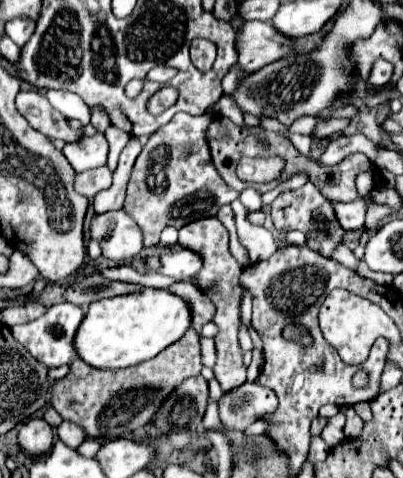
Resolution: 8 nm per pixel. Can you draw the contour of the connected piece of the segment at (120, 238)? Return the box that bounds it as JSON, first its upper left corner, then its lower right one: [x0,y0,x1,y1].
[91,209,143,261]

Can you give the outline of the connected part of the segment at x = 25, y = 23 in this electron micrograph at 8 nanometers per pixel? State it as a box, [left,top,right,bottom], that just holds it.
[5,17,35,47]

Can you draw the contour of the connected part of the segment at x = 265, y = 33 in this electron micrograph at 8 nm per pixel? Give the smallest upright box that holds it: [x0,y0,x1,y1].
[235,21,293,71]

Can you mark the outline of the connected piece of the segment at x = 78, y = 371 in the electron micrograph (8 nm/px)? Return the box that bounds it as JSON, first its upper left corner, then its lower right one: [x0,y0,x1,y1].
[51,327,201,437]

